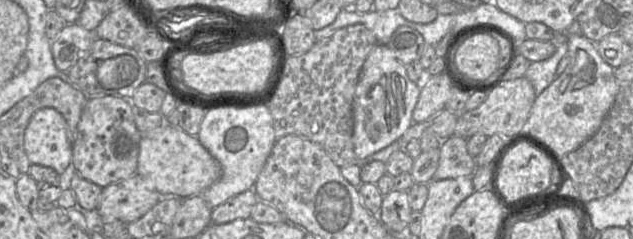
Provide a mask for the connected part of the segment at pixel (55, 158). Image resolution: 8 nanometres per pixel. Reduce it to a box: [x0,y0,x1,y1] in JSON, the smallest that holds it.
[24,107,72,175]

